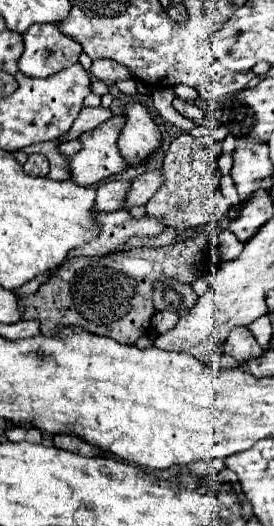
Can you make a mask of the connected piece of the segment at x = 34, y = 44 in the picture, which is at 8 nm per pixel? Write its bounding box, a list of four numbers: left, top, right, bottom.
[20,24,82,78]

